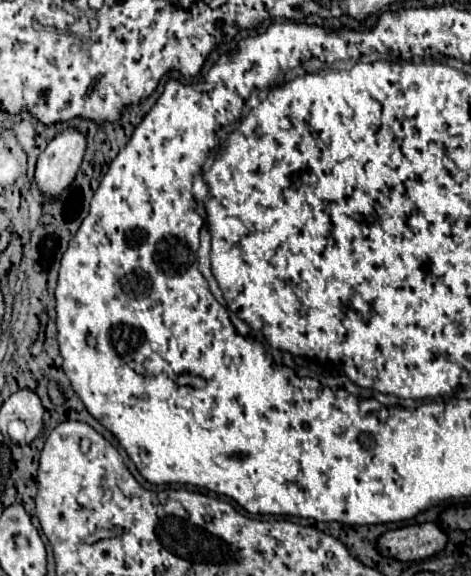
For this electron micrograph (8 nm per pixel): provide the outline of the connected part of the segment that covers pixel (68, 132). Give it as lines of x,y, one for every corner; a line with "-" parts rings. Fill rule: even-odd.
68,127
58,133
46,149
40,153
36,163
36,183
48,197
58,197
76,177
82,157
86,151
86,137

